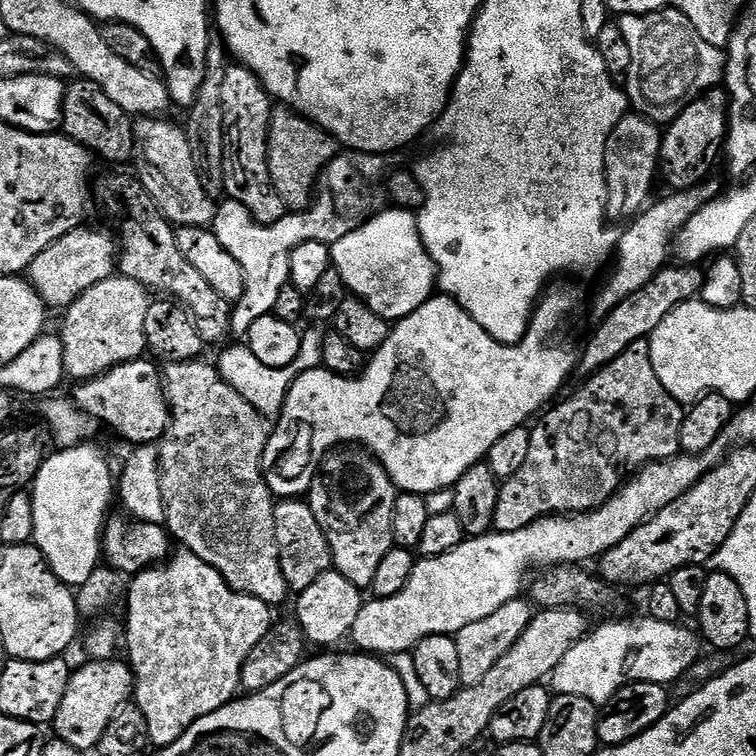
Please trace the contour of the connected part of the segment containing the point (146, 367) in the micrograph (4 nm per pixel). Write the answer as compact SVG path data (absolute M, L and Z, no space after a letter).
M148 358L131 360L122 366L114 366L106 374L102 374L93 380L85 380L75 385L74 399L84 412L90 413L104 427L113 428L124 440L129 440L129 445L139 446L142 444L155 445L168 431L170 423L170 409L168 397L164 394L164 381L161 369L151 364Z

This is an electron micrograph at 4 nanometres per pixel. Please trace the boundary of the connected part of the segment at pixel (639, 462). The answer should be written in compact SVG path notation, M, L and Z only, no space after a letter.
M647 340L634 342L634 346L618 354L618 358L591 373L585 380L588 381L569 400L561 399L531 425L532 437L526 463L518 469L518 474L500 485L492 523L495 531L513 532L530 526L544 516L591 512L594 508L601 508L625 484L630 474L639 472L647 464L681 455L680 435L686 408L672 397L662 382L658 382L654 362L650 362Z

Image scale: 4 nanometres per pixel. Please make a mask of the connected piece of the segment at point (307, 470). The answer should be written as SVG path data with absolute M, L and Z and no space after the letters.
M549 291L537 303L536 311L532 313L532 319L528 326L528 333L517 345L498 342L489 332L482 330L482 326L478 326L478 322L474 322L474 318L459 302L452 299L451 296L436 294L422 306L418 306L418 310L414 310L414 314L410 314L404 320L395 321L394 327L388 333L386 342L371 353L366 367L359 374L340 376L336 372L328 371L323 366L302 374L290 386L284 409L281 410L278 417L280 425L277 428L275 425L271 429L268 445L264 451L264 471L268 478L268 489L272 491L273 497L300 498L311 493L312 484L316 480L316 475L320 472L320 466L324 463L325 456L341 446L359 446L371 452L379 460L380 465L388 471L390 478L396 483L400 492L415 492L417 494L432 492L431 494L436 494L441 490L451 489L462 478L462 474L466 474L466 470L470 470L487 457L490 446L494 446L494 442L498 442L498 438L502 438L502 434L510 434L510 430L525 427L541 409L551 405L561 395L561 393L559 394L560 387L567 382L572 368L574 372L577 367L577 353L575 351L572 353L568 348L559 348L552 341L559 334L564 319L572 312L572 296L568 292L551 292Z

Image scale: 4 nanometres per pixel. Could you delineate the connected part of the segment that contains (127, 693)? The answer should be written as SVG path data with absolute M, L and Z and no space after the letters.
M89 659L87 663L73 671L62 706L58 708L54 721L55 739L66 742L85 754L91 753L91 748L92 751L99 749L106 726L110 726L113 718L134 696L134 675L131 667L123 659Z

